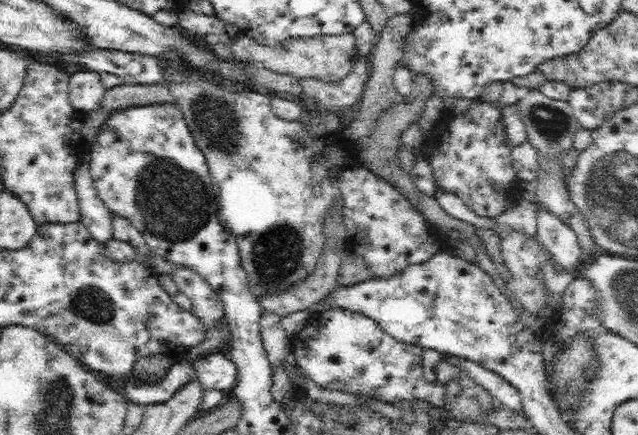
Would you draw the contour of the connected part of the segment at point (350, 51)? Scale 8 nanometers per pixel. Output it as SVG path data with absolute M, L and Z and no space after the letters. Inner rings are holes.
M247 34L237 35L231 48L235 61L248 62L253 61L255 65L279 72L280 74L289 74L303 80L306 78L315 78L322 82L338 82L346 78L346 75L352 70L353 62L356 62L358 50L356 40L353 34L342 34L336 36L318 36L316 38L300 38L290 40L284 48L280 46L266 46L265 44L256 44Z

